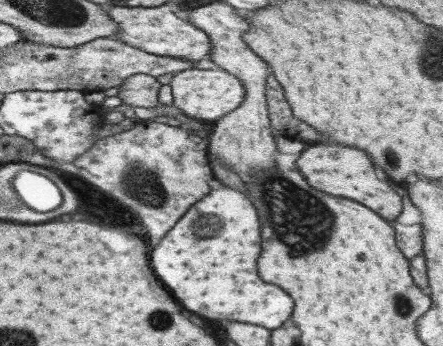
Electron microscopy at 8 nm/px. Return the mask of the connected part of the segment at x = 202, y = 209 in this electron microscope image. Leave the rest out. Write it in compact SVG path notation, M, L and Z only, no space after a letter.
M229 187L209 191L205 199L191 207L191 215L183 215L179 223L161 239L161 243L151 251L151 267L165 289L181 301L189 311L205 315L209 319L227 319L239 323L253 323L265 329L281 327L293 313L293 299L279 287L263 283L257 275L257 259L261 253L261 223L257 209L239 191Z

